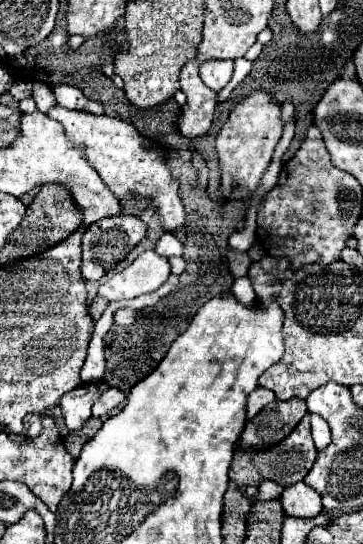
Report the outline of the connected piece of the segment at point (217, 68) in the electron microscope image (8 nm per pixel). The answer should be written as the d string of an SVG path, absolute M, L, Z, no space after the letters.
M208 59L200 65L200 77L212 91L220 91L232 79L232 67L230 59Z

